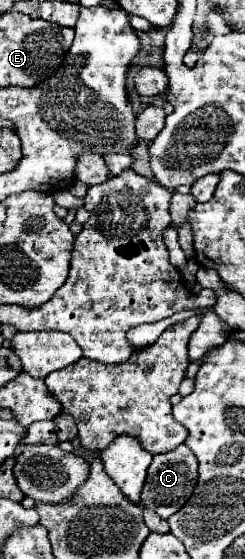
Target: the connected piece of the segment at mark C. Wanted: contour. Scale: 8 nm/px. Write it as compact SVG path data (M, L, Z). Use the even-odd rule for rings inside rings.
M180 445L168 453L158 453L158 455L154 455L152 465L148 467L140 505L154 511L160 519L168 519L190 499L190 495L196 487L196 481L198 481L198 461L186 445Z

